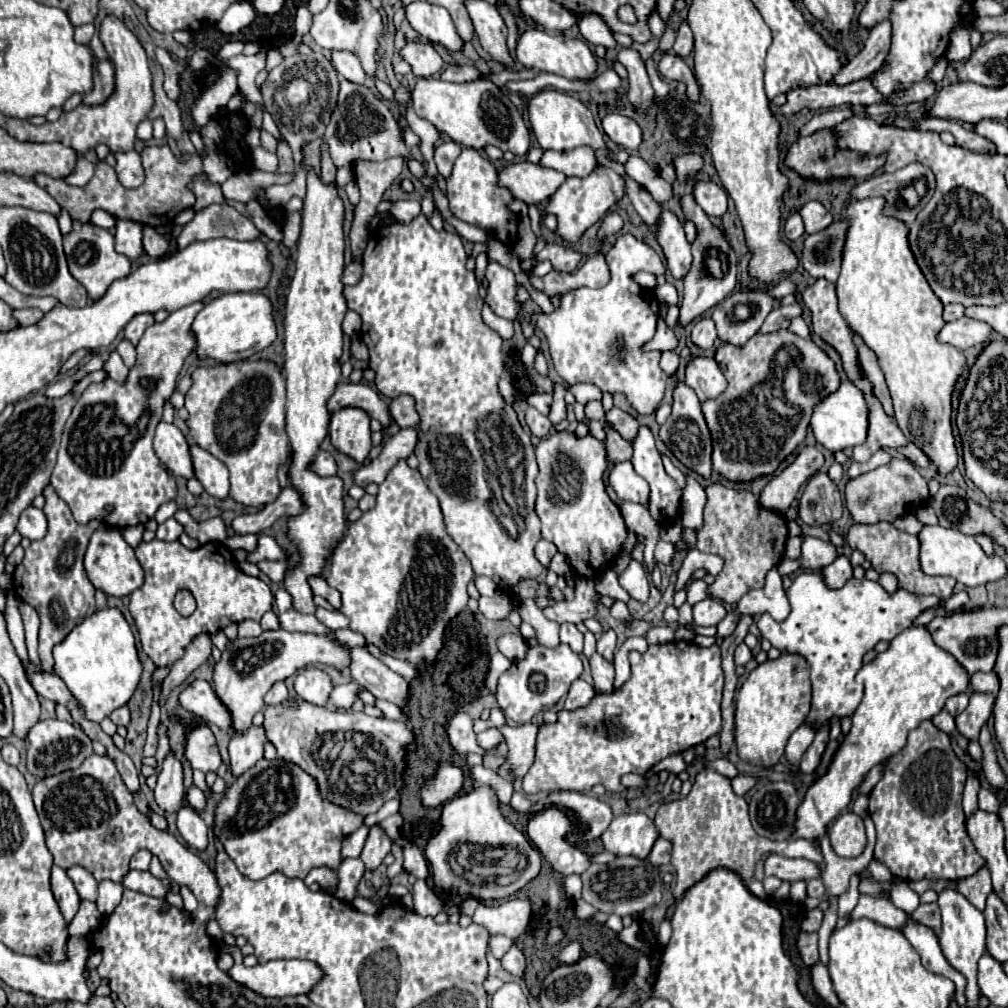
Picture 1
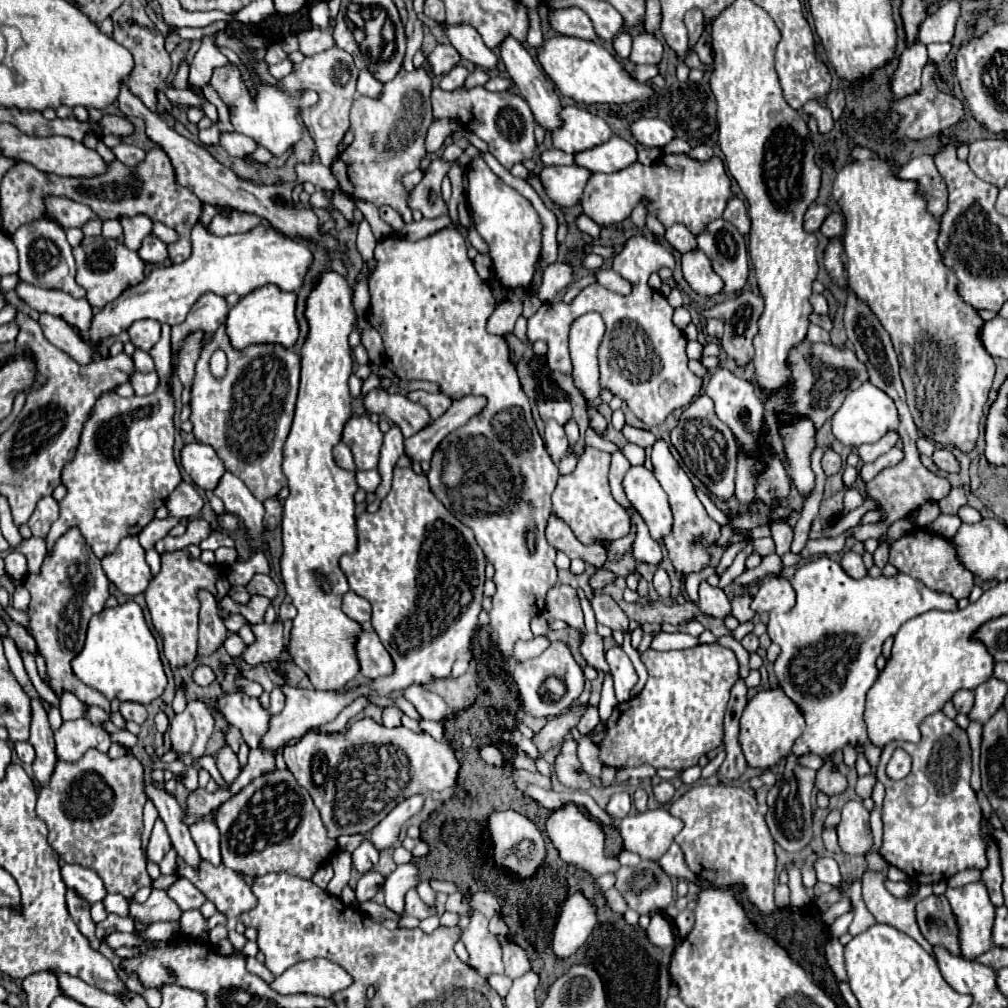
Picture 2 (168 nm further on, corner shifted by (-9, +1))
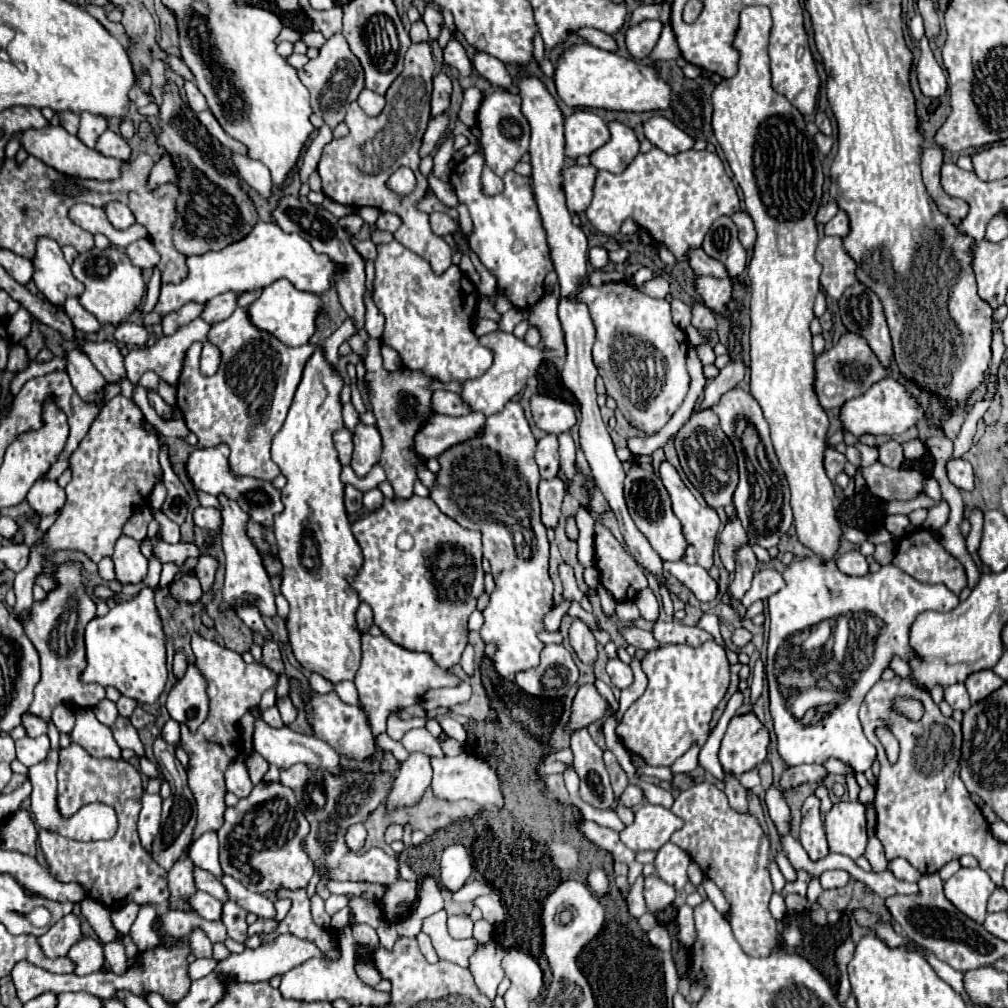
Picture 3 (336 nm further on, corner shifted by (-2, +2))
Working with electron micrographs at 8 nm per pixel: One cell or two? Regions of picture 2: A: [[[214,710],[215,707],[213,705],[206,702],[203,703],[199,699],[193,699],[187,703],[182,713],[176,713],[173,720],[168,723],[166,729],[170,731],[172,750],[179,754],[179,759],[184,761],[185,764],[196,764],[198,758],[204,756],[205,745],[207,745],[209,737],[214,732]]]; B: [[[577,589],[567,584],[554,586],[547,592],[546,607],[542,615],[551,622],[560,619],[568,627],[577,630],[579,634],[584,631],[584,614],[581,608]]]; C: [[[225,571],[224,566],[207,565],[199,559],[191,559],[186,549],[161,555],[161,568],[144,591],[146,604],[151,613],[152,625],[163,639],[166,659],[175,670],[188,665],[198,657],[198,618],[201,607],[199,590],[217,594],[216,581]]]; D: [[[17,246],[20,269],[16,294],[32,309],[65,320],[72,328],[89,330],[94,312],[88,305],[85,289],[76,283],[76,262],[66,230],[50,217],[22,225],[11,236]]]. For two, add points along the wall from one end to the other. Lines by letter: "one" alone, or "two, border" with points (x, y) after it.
A: one
B: one
C: one
D: two, border (19, 281), (45, 288), (64, 290), (72, 295), (83, 297)

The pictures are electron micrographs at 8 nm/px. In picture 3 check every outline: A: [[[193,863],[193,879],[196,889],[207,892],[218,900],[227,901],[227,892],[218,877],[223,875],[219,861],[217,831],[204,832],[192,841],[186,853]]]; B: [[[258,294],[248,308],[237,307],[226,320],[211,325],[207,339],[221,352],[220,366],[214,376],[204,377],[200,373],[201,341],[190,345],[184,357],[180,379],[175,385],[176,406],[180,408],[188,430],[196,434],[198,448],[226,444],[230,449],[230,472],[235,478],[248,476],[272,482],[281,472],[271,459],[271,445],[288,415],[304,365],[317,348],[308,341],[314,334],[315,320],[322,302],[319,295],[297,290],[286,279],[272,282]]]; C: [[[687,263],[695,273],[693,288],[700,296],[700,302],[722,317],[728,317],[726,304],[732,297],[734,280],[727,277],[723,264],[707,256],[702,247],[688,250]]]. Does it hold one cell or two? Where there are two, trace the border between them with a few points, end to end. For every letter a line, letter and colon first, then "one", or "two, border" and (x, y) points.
A: two, border (193, 865), (195, 864), (206, 869), (217, 877)
B: two, border (245, 308), (252, 324), (272, 333), (284, 344), (295, 346), (308, 343)
C: two, border (695, 275), (706, 274), (716, 277), (727, 277)

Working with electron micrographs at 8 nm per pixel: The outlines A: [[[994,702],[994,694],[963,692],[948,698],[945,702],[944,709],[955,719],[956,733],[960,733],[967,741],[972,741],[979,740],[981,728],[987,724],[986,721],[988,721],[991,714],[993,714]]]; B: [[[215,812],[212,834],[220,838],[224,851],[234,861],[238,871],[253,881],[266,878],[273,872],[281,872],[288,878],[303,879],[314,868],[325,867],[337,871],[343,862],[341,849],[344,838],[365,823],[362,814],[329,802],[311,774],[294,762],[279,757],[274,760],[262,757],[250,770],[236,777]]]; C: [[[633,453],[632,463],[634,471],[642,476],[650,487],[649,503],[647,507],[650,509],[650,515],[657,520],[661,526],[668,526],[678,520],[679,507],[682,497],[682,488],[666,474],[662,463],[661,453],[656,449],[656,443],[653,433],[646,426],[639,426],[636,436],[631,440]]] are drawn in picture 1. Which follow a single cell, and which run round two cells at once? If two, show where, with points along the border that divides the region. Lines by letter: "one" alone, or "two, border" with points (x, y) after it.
A: two, border (969, 692), (966, 707), (955, 719)
B: one
C: one

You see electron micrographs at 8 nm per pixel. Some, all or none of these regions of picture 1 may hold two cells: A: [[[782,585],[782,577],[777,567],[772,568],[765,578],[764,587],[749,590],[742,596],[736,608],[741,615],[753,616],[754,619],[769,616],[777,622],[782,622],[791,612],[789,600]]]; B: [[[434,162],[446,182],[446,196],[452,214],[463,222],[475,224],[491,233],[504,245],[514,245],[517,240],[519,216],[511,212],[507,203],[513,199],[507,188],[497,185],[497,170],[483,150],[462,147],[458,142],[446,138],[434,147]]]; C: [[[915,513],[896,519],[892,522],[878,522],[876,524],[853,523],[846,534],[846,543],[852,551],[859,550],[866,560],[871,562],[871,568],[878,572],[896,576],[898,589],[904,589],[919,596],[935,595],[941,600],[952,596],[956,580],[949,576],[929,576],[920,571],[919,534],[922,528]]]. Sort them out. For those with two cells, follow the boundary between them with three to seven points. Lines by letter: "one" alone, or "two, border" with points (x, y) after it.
A: one
B: two, border (462, 147), (453, 161), (450, 173), (445, 179)
C: two, border (893, 523), (897, 529), (916, 535)

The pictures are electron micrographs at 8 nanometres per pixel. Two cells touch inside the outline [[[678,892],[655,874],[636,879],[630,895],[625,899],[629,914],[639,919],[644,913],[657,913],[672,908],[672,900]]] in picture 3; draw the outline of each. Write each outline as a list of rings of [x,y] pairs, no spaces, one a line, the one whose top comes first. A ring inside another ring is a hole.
[[[655,874],[643,877],[642,889],[648,913],[672,908],[672,900],[678,894],[674,887],[664,883]]]
[[[643,877],[637,878],[634,887],[632,887],[630,891],[630,895],[627,897],[627,899],[625,899],[625,902],[627,902],[629,914],[637,919],[647,912],[647,906],[643,898],[642,885]]]

